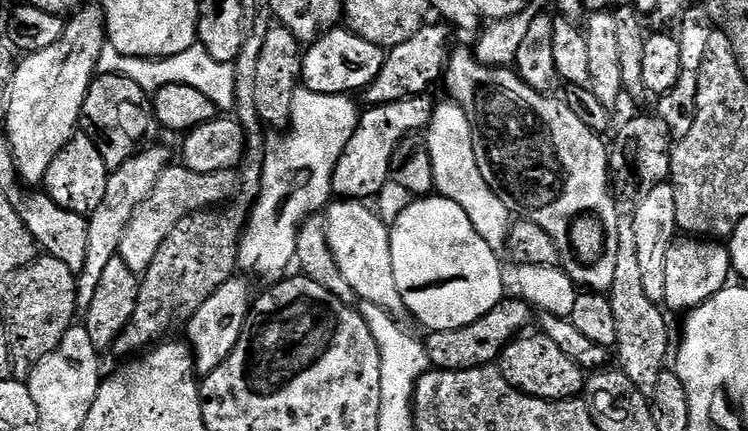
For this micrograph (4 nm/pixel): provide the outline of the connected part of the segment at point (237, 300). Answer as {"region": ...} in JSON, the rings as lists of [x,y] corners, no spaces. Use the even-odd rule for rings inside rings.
{"region":[[[233,278],[218,286],[218,290],[214,290],[214,294],[210,294],[210,298],[206,298],[202,306],[198,306],[196,313],[187,317],[186,340],[191,347],[192,358],[196,361],[196,371],[201,377],[218,370],[218,366],[222,366],[230,358],[234,346],[238,346],[238,338],[242,334],[248,310],[253,303],[254,291],[252,292],[251,286],[244,280]]]}

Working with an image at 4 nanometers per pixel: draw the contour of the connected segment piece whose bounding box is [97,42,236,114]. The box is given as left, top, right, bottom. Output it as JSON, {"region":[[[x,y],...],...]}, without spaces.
{"region":[[[199,42],[180,54],[158,60],[118,54],[112,45],[106,44],[100,51],[97,71],[101,75],[118,75],[130,78],[132,82],[136,82],[144,92],[149,94],[154,94],[162,86],[191,86],[194,90],[201,91],[210,102],[214,102],[217,111],[222,114],[231,113],[236,106],[234,65],[215,61],[210,54],[206,53],[206,48],[202,47]]]}

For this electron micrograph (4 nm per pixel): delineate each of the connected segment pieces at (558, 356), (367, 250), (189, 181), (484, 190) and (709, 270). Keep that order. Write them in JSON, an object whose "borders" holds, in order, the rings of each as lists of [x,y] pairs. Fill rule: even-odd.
{"borders":[[[[539,330],[522,332],[513,338],[502,350],[498,367],[502,378],[510,382],[519,392],[527,396],[537,396],[543,400],[570,400],[579,397],[584,391],[586,372],[574,363],[555,342],[550,342],[546,334]]],[[[340,198],[335,202],[327,205],[324,230],[343,278],[346,278],[353,293],[361,301],[383,308],[392,317],[402,317],[406,309],[394,286],[392,233],[389,225],[371,207],[368,209],[367,203],[347,198]]],[[[169,166],[158,178],[158,182],[150,194],[134,210],[126,230],[122,234],[118,259],[126,262],[130,270],[143,274],[154,262],[154,254],[158,254],[158,246],[166,242],[166,234],[174,230],[174,226],[191,212],[205,211],[209,206],[220,206],[224,199],[238,188],[238,176],[233,170],[218,170],[210,174],[198,174],[183,166]]],[[[455,102],[437,103],[432,113],[432,120],[426,129],[426,139],[430,158],[434,162],[435,191],[447,200],[458,202],[462,210],[466,210],[466,218],[474,222],[474,230],[482,234],[482,242],[490,246],[498,254],[508,247],[508,232],[513,221],[508,220],[509,205],[482,178],[482,170],[478,170],[478,158],[474,146],[474,129],[466,114]]],[[[677,238],[672,241],[670,250],[666,250],[666,294],[663,303],[679,314],[687,313],[724,289],[729,283],[728,276],[732,275],[732,259],[723,243],[712,238]]]]}

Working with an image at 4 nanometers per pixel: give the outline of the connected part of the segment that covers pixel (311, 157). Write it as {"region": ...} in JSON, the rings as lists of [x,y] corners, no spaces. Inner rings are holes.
{"region":[[[303,86],[297,87],[290,127],[277,135],[280,136],[277,140],[269,139],[266,144],[256,205],[247,213],[240,234],[236,262],[241,273],[253,272],[274,285],[289,275],[288,267],[297,263],[297,231],[303,221],[329,203],[333,195],[334,166],[338,166],[338,158],[342,158],[342,150],[346,150],[346,142],[356,129],[358,107],[352,100],[355,99],[347,95],[318,94]]]}

